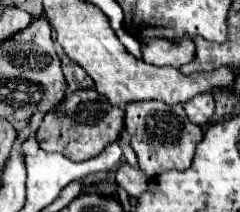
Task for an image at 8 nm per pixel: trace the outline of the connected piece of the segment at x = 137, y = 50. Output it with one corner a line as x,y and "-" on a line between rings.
119,29
119,31
117,31
117,37
119,37
119,41
123,43
123,47
125,47
133,57
141,59
141,43
139,43
133,35
129,35
125,29

